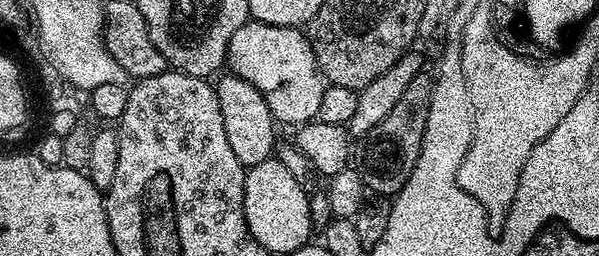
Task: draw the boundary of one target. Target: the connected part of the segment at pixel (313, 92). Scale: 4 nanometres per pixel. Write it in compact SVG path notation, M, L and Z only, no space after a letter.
M249 21L230 37L226 67L231 74L242 77L266 97L277 124L311 123L320 114L322 93L326 83L312 52L312 43L300 27L279 27Z

